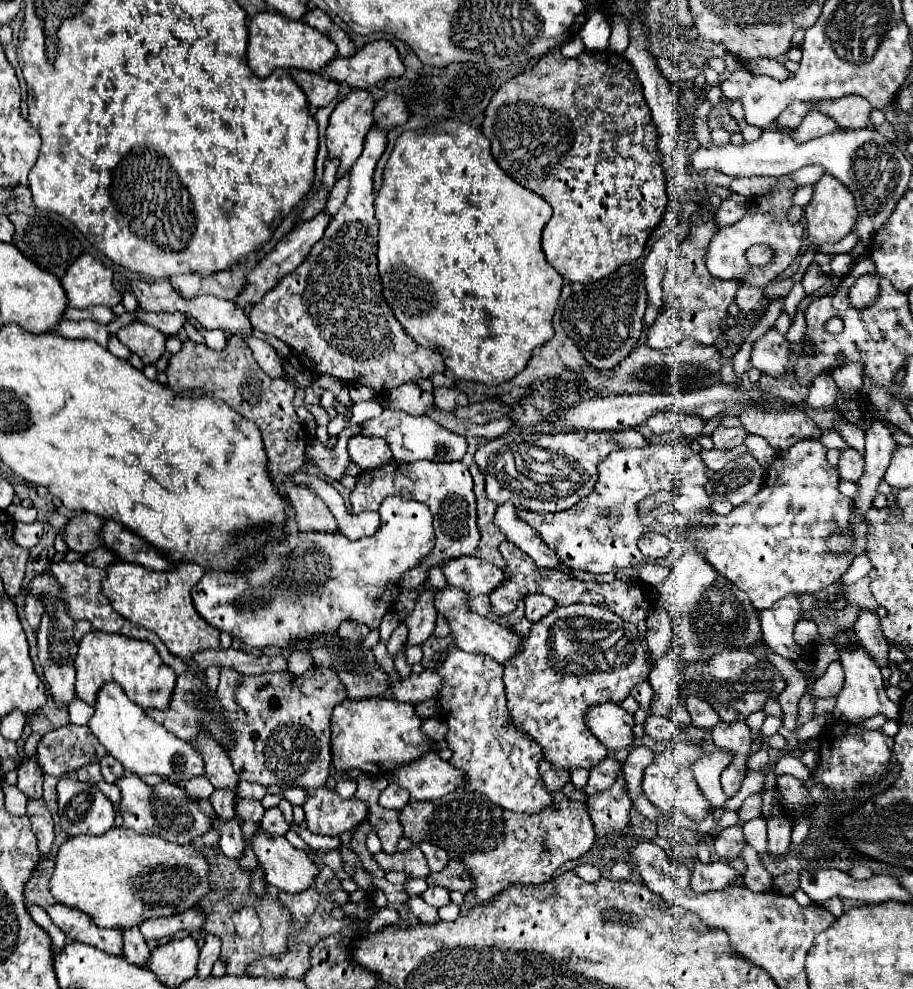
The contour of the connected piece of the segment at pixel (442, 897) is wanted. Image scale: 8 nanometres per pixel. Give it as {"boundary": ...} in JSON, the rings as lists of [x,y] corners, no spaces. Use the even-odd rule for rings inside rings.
{"boundary":[[[430,886],[426,892],[424,892],[424,900],[434,906],[434,908],[440,908],[444,904],[450,902],[450,896],[448,896],[448,890],[444,886]]]}

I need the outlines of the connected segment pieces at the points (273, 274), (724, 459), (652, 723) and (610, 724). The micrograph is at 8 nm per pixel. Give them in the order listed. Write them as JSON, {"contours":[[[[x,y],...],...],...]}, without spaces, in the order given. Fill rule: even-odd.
{"contours":[[[[320,212],[320,214],[314,216],[312,220],[306,220],[306,222],[302,222],[302,224],[296,224],[296,226],[292,228],[292,232],[288,232],[288,234],[276,244],[276,248],[274,248],[266,258],[262,258],[262,260],[258,262],[258,266],[248,274],[248,284],[246,284],[246,288],[244,288],[244,292],[240,294],[240,298],[238,298],[236,304],[238,304],[240,308],[244,308],[248,302],[260,302],[260,298],[262,298],[270,288],[274,288],[274,286],[280,282],[282,276],[286,276],[286,274],[290,274],[292,270],[296,270],[296,268],[304,262],[304,258],[308,256],[310,248],[324,236],[324,230],[328,228],[330,220],[332,220],[332,216],[330,216],[328,212]]],[[[742,444],[742,446],[738,446],[738,448],[734,448],[734,450],[702,450],[700,452],[700,456],[702,456],[702,460],[704,460],[704,464],[710,468],[710,470],[720,470],[722,466],[726,466],[730,460],[734,460],[738,454],[742,456],[742,454],[748,454],[750,450]]],[[[650,714],[646,720],[644,720],[644,732],[654,738],[654,740],[668,740],[668,738],[674,738],[676,732],[678,732],[678,726],[668,720],[668,718],[662,718],[662,716],[654,716]]],[[[614,702],[594,704],[586,712],[588,730],[608,748],[618,750],[632,744],[634,718]]]]}

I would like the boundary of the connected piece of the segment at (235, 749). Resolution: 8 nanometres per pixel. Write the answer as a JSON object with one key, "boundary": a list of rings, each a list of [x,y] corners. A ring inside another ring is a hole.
{"boundary":[[[212,666],[206,670],[205,676],[212,692],[218,688],[216,694],[224,724],[236,734],[226,752],[210,732],[200,732],[198,738],[190,742],[202,756],[204,776],[214,788],[236,790],[238,776],[240,780],[262,784],[266,788],[320,788],[326,784],[332,764],[330,714],[332,708],[346,698],[346,688],[334,670],[310,668],[302,676],[290,672],[244,676],[236,670],[220,670]]]}

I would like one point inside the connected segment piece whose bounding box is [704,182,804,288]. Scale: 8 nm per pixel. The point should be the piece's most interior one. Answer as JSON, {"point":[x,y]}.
{"point":[765,223]}

